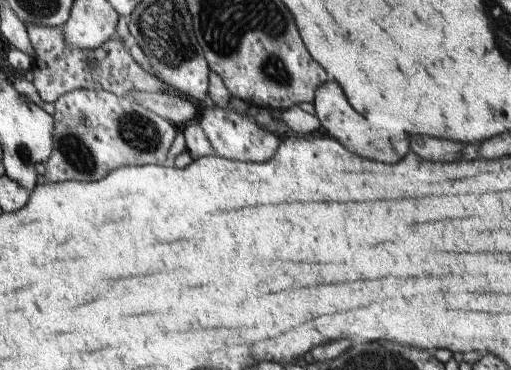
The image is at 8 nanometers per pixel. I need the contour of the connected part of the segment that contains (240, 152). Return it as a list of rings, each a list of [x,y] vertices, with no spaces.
[[[220,108],[205,109],[194,119],[206,131],[207,137],[213,144],[217,155],[240,162],[265,163],[277,151],[282,142],[266,127],[256,123],[248,114],[237,114],[234,109]]]

